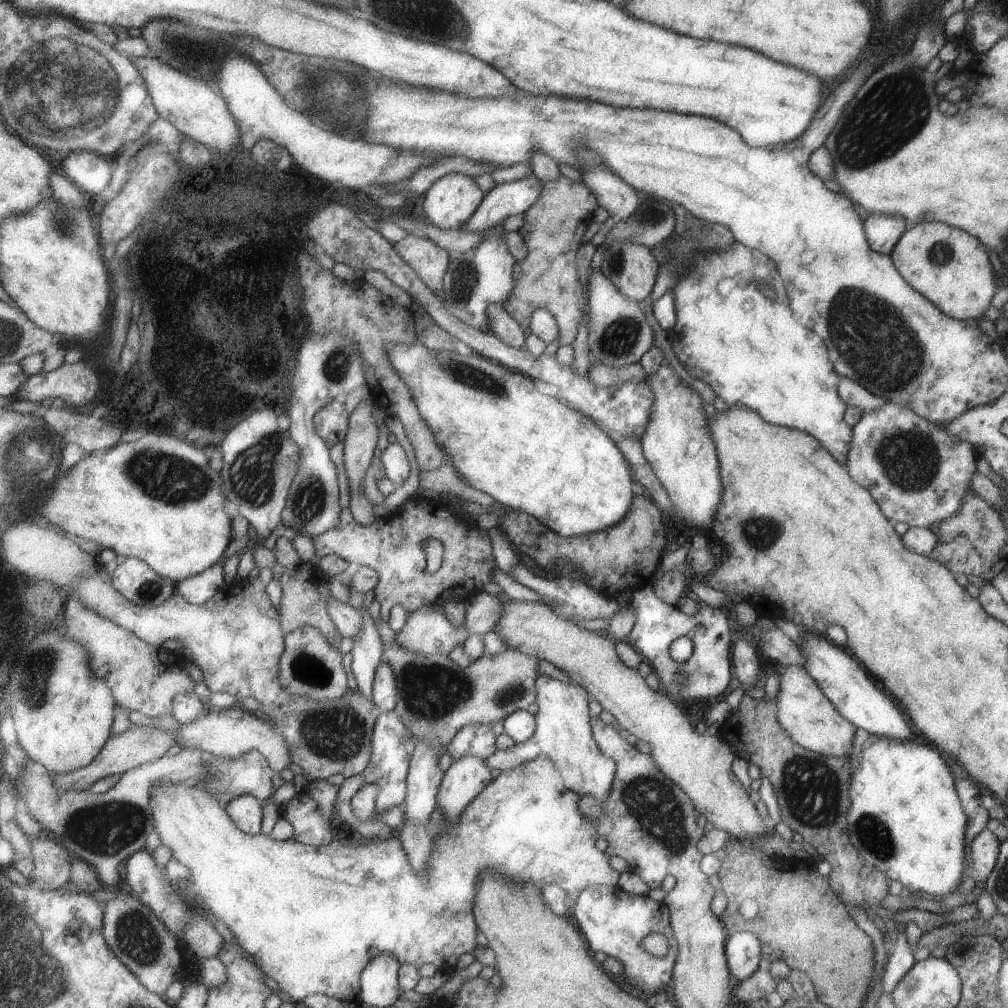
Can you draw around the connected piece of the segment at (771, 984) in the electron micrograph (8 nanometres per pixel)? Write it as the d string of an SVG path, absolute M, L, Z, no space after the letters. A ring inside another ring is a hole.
M763 964L749 979L734 982L733 993L742 1002L748 1004L752 1000L765 999L768 994L776 992L776 984L777 982L769 973L768 965Z

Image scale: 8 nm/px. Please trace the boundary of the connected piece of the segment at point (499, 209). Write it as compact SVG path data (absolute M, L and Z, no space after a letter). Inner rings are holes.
M534 172L522 180L498 185L487 194L479 211L467 222L466 229L484 233L503 225L509 216L526 214L538 202L545 187L546 182L540 184L540 180Z

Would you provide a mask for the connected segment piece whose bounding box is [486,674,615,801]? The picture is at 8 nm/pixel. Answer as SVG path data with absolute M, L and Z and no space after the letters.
M540 674L538 679L539 711L536 716L539 720L537 733L523 743L517 743L514 748L498 749L494 756L487 758L491 768L500 771L512 770L521 764L526 764L539 756L551 756L559 765L567 787L574 792L587 797L594 795L603 801L611 794L615 780L615 762L604 756L595 741L592 732L592 712L590 712L591 692L578 683L567 683L559 678Z

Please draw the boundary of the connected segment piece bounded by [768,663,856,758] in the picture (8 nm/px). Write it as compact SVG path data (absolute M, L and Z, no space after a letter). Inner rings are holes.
M771 663L768 666L768 672L776 672L779 675L776 716L780 726L792 737L792 740L802 748L818 754L849 758L853 751L852 742L854 742L856 726L836 710L806 669L795 664Z

